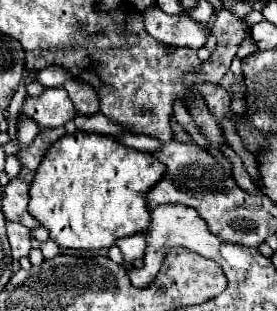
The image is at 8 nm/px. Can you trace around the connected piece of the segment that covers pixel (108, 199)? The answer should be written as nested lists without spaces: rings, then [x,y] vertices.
[[[75,132],[67,134],[59,142],[55,142],[41,166],[35,172],[35,178],[29,188],[29,214],[49,230],[49,238],[61,248],[75,250],[99,250],[109,248],[115,240],[143,234],[149,228],[149,208],[145,202],[145,192],[163,178],[165,166],[153,158],[149,152],[139,152],[127,146],[121,146],[109,136]]]

